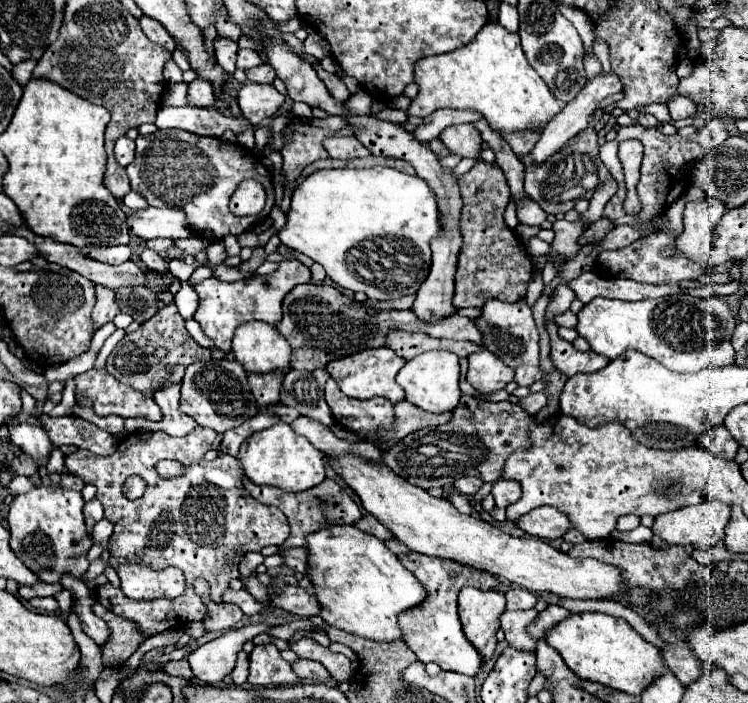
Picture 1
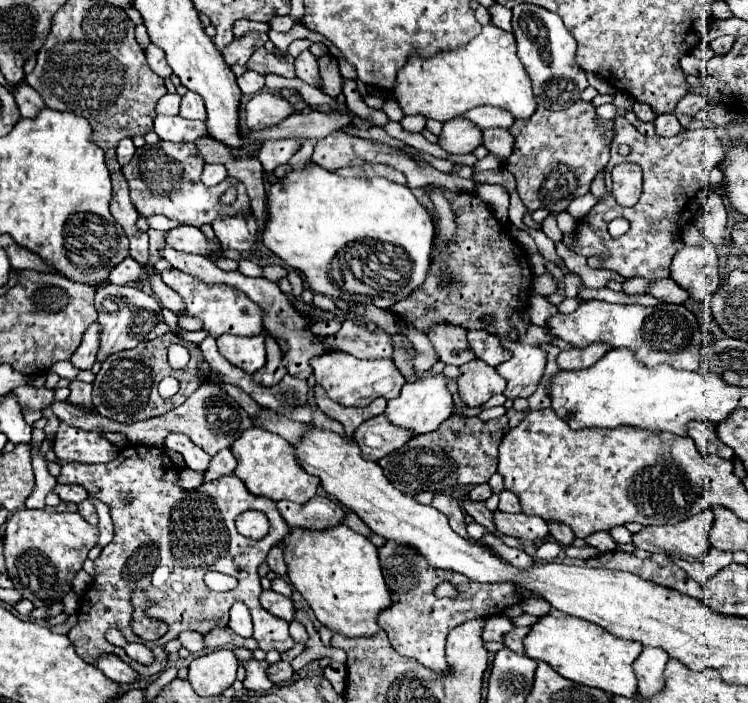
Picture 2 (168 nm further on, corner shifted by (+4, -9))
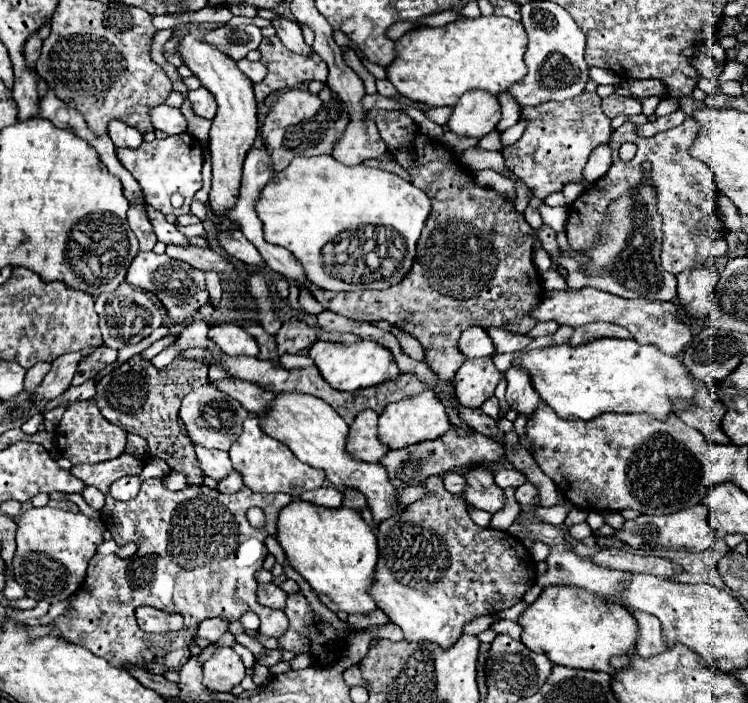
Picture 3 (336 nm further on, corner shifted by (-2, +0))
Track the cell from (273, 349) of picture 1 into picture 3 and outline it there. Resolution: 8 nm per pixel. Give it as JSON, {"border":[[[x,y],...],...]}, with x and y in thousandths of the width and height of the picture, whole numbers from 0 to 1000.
{"border":[[[294,459],[281,465],[278,482],[283,482],[302,505],[345,505],[342,485],[321,462],[313,459]]]}

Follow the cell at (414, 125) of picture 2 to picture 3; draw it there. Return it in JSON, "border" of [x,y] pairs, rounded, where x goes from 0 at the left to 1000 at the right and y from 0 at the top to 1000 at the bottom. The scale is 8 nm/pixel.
{"border":[[[580,152],[575,158],[570,158],[570,166],[586,178],[596,178],[599,169],[604,164],[604,155],[602,152]]]}

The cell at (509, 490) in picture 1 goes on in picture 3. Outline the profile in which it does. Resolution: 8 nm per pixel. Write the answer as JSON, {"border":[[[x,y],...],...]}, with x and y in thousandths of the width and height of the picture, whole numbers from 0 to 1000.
{"border":[[[701,687],[690,696],[690,710],[695,718],[722,718],[722,707],[719,707],[719,696],[711,687]]]}

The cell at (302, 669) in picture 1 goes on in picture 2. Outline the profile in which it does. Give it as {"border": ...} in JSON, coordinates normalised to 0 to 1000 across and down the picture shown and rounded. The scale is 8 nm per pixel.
{"border":[[[374,939],[374,942],[364,945],[364,947],[361,947],[361,953],[358,953],[358,962],[361,962],[361,967],[366,967],[366,973],[388,970],[388,967],[393,964],[393,959],[396,959],[396,956],[390,953],[388,942],[380,942],[380,939]]]}

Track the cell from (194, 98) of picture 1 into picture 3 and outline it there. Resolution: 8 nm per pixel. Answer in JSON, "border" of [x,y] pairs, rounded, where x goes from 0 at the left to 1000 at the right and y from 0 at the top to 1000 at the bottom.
{"border":[[[267,124],[262,129],[254,129],[251,141],[254,141],[257,155],[259,155],[262,164],[267,164],[273,169],[281,169],[281,172],[286,169],[286,164],[289,164],[289,144],[286,144],[286,135],[278,132],[278,127]]]}

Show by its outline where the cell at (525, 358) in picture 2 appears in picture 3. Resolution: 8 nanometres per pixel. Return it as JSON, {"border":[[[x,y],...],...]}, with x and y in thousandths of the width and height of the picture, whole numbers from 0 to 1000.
{"border":[[[682,522],[676,528],[676,542],[679,542],[676,570],[682,582],[687,582],[693,590],[701,590],[703,596],[711,596],[711,590],[717,587],[717,579],[722,576],[722,562],[714,556],[706,539],[706,531],[698,525]]]}

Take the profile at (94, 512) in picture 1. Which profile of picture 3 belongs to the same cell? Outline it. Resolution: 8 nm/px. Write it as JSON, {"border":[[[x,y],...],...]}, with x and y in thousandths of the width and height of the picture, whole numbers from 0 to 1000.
{"border":[[[115,693],[115,696],[110,698],[110,707],[112,707],[112,713],[115,713],[123,724],[128,724],[128,727],[134,727],[134,724],[139,721],[139,701],[131,698],[128,693]]]}

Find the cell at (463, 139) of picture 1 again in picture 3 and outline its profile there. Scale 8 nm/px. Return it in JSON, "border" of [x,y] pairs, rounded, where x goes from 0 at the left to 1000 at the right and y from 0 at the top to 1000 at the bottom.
{"border":[[[626,129],[610,147],[607,161],[599,172],[599,183],[620,195],[647,195],[668,172],[666,138],[652,135],[652,129]]]}

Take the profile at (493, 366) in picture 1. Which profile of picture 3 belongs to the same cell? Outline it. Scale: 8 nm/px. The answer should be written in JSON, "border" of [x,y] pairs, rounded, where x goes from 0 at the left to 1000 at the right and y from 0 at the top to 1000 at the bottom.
{"border":[[[655,508],[626,511],[607,539],[612,573],[628,582],[644,579],[644,573],[660,562],[660,553],[668,539],[671,531],[660,522]]]}

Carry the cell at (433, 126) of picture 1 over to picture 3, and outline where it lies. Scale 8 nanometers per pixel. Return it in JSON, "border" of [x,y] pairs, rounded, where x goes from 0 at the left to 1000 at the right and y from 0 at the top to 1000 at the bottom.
{"border":[[[711,1],[698,7],[698,36],[706,47],[706,73],[701,87],[706,107],[695,121],[684,121],[682,129],[695,149],[722,149],[727,144],[757,144],[781,129],[786,110],[786,92],[781,87],[783,53],[770,36],[765,21],[735,1]]]}

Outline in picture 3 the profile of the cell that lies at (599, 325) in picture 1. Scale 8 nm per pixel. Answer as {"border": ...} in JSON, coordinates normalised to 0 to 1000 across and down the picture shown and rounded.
{"border":[[[791,408],[773,411],[773,414],[733,414],[722,425],[722,431],[714,437],[714,445],[709,445],[709,448],[714,448],[717,457],[743,457],[746,462],[762,462],[762,465],[775,465],[775,462],[794,459],[794,457],[824,459],[824,462],[837,465],[853,488],[866,488],[866,491],[882,494],[882,499],[888,499],[890,505],[906,505],[925,485],[925,474],[920,471],[920,465],[906,451],[906,437],[901,431],[896,431],[896,428],[866,428],[866,425],[840,428],[840,425],[826,422],[826,420],[816,420],[816,417],[807,417],[802,411],[791,411]]]}

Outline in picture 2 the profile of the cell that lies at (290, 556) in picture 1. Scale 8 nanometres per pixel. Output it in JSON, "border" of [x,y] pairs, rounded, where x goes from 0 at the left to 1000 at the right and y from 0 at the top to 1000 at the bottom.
{"border":[[[369,777],[366,782],[361,782],[356,799],[358,799],[358,805],[361,805],[364,814],[369,814],[374,822],[382,822],[385,805],[382,805],[382,799],[380,799],[380,782],[377,782],[374,777]]]}

